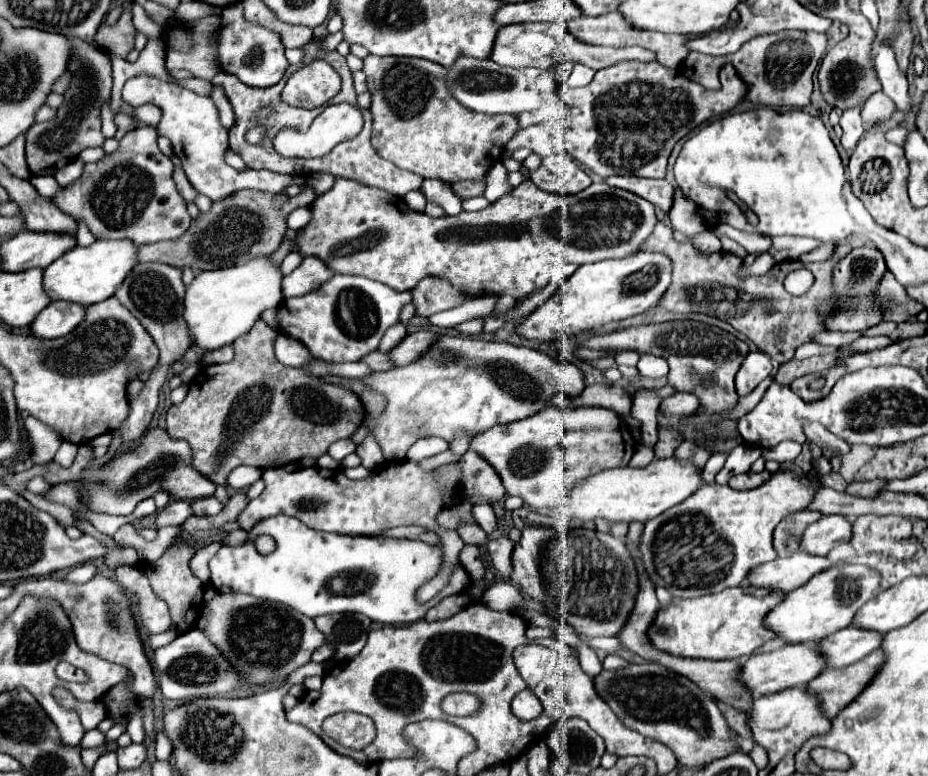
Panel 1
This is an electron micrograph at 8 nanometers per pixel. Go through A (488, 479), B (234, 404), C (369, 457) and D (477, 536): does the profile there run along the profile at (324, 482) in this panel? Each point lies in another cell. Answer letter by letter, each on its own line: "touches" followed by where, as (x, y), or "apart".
A: touches (461, 478)
B: touches (272, 468)
C: touches (379, 465)
D: touches (461, 536)

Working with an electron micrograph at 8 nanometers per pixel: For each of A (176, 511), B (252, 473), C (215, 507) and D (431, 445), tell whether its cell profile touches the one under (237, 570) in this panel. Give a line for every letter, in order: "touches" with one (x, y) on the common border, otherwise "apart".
A: apart
B: apart
C: apart
D: apart

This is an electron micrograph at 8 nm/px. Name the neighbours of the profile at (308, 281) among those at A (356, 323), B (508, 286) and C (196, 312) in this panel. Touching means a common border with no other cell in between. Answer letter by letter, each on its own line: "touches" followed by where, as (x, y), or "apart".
A: touches (312, 290)
B: touches (322, 261)
C: touches (281, 287)

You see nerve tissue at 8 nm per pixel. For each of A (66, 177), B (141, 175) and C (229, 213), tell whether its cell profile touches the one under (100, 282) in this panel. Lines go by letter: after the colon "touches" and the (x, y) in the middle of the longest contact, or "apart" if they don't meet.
A: apart
B: touches (119, 238)
C: touches (137, 253)

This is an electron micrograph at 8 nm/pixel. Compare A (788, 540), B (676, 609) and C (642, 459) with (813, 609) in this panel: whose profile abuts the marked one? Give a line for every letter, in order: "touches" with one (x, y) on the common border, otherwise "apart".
A: apart
B: touches (766, 616)
C: apart

